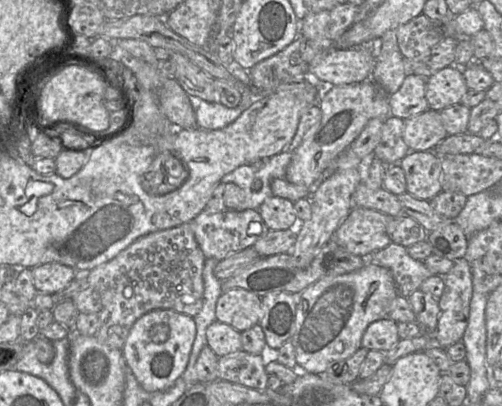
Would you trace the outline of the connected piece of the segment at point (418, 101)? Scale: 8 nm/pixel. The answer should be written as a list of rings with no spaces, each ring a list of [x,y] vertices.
[[[408,73],[401,87],[388,97],[390,115],[406,120],[429,109],[426,99],[426,79]]]

